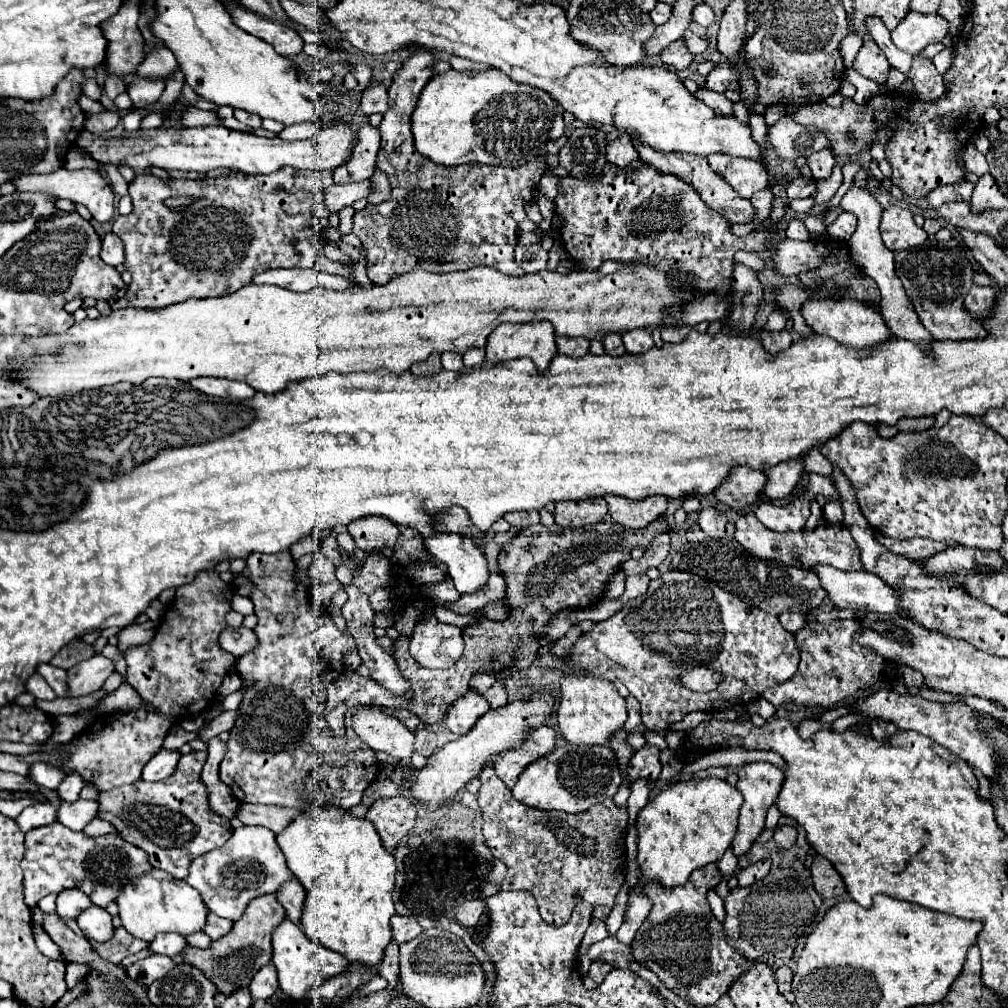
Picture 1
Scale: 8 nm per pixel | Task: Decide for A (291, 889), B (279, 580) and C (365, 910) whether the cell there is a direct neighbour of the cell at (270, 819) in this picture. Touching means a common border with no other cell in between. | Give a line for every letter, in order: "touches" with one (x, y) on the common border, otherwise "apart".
A: apart
B: touches (270, 803)
C: touches (289, 822)

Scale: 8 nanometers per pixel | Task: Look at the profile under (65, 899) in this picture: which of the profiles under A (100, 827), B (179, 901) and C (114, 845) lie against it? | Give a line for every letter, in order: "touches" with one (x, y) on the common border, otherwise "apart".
A: apart
B: apart
C: touches (81, 891)

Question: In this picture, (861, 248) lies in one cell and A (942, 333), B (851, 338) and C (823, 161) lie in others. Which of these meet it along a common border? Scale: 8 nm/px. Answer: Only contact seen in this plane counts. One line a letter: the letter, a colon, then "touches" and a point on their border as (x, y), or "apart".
A: touches (910, 301)
B: touches (887, 325)
C: apart

